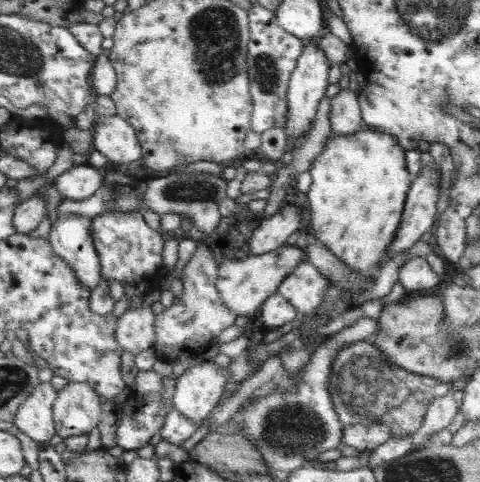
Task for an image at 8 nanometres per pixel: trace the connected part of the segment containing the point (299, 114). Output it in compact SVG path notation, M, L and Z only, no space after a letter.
M310 43L302 47L294 71L290 74L287 93L285 94L288 110L288 119L286 126L283 128L285 136L291 136L291 138L297 138L298 136L298 138L301 138L303 133L309 130L316 108L319 106L319 101L325 97L329 67L328 58L325 58L322 50L317 45Z

